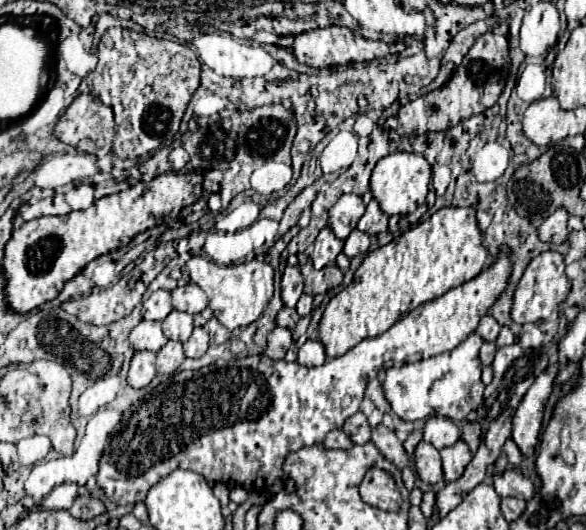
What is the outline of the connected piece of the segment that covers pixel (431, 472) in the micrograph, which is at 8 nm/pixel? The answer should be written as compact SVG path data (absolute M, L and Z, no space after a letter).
M419 442L415 450L415 466L419 472L419 478L427 484L437 484L443 480L443 468L441 468L441 456L439 450L433 448L427 442Z

